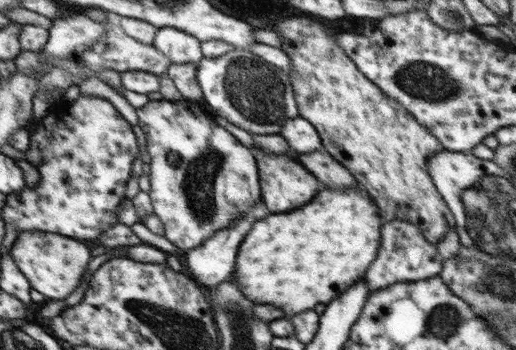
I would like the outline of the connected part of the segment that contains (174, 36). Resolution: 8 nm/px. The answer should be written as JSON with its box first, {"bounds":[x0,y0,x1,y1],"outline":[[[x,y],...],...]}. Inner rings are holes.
{"bounds":[153,27,204,64],"outline":[[[167,27],[158,30],[153,45],[173,64],[187,64],[199,63],[204,58],[200,43],[191,34]]]}

